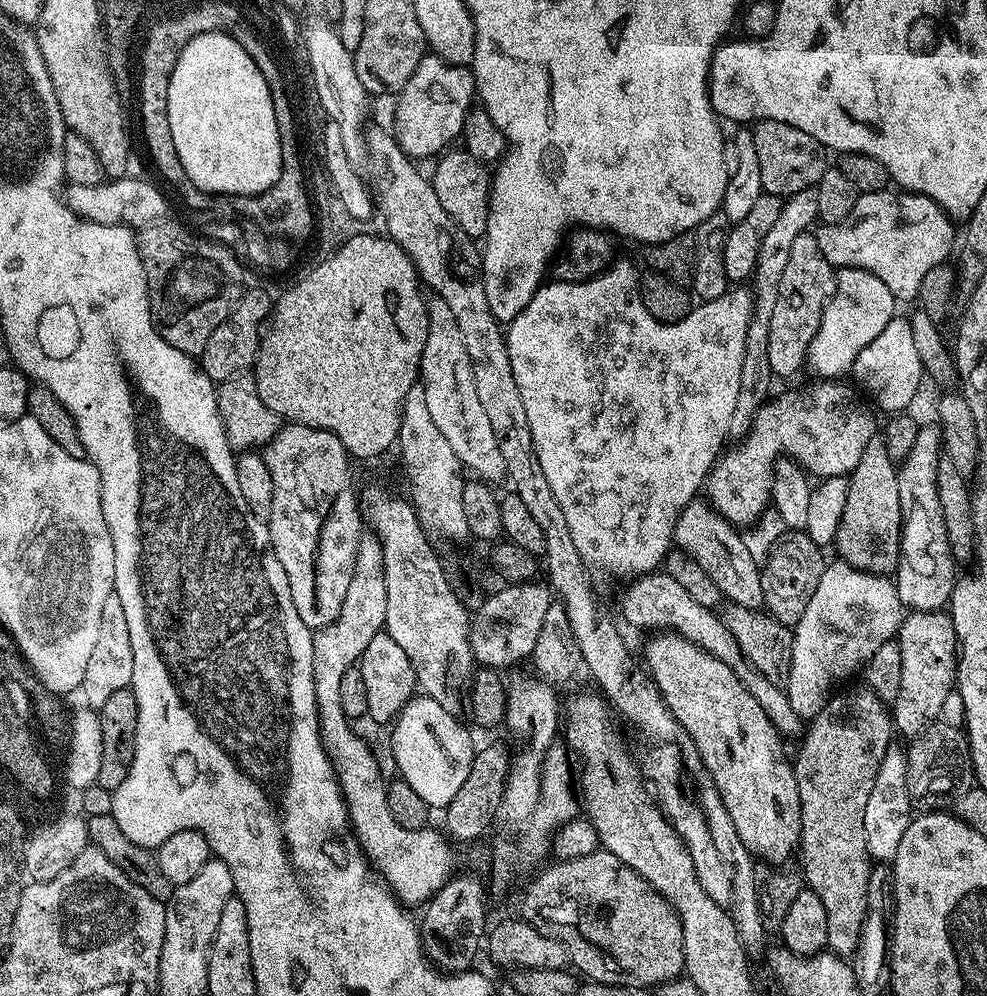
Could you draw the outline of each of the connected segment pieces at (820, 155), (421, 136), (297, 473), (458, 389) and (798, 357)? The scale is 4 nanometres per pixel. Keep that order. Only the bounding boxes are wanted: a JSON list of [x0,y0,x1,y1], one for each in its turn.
[[751,120,830,198],[395,54,476,158],[262,422,362,630],[419,295,508,481],[766,231,837,377]]

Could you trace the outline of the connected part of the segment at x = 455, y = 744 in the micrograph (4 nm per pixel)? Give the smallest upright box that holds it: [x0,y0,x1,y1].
[391,694,472,810]

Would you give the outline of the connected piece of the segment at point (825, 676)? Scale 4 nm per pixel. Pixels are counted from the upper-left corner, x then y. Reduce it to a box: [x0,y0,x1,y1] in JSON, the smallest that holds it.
[786,562,902,722]

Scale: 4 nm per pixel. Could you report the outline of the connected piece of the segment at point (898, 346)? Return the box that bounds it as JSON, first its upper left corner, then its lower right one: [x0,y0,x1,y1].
[850,318,926,414]

